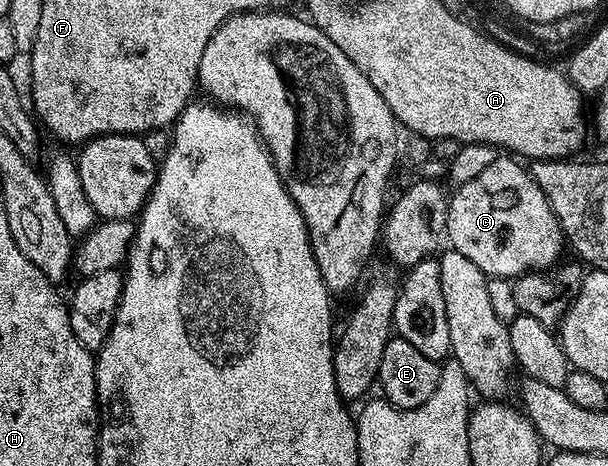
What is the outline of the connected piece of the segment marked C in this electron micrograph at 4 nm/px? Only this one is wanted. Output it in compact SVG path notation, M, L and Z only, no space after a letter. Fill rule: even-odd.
M495 157L492 165L480 173L480 177L472 177L472 181L461 184L455 190L458 192L455 195L453 192L448 199L446 239L449 246L464 253L468 261L473 261L485 275L495 279L513 280L520 275L553 268L563 258L562 247L564 251L567 246L566 236L562 233L562 226L554 215L548 197L544 197L540 185L536 185L529 170L521 165L514 157Z

